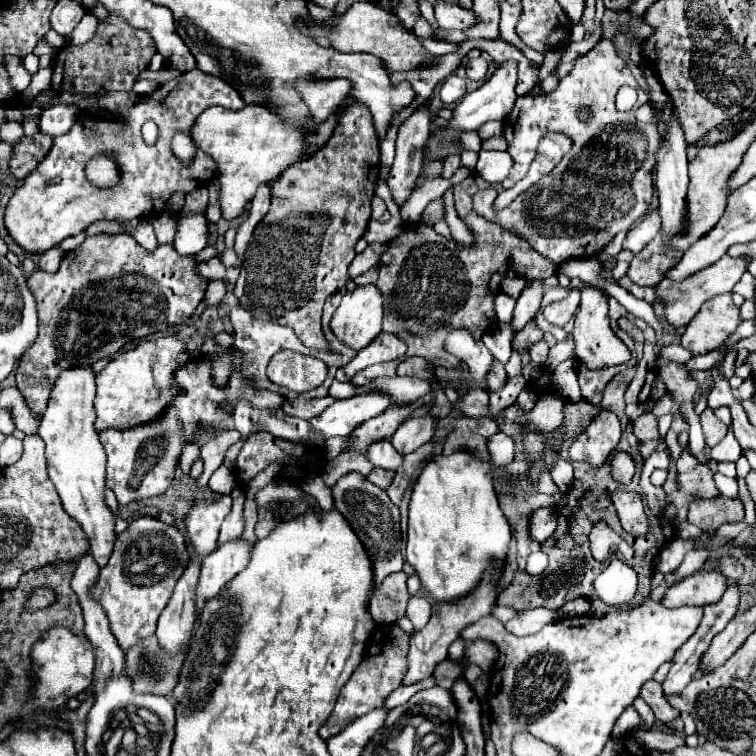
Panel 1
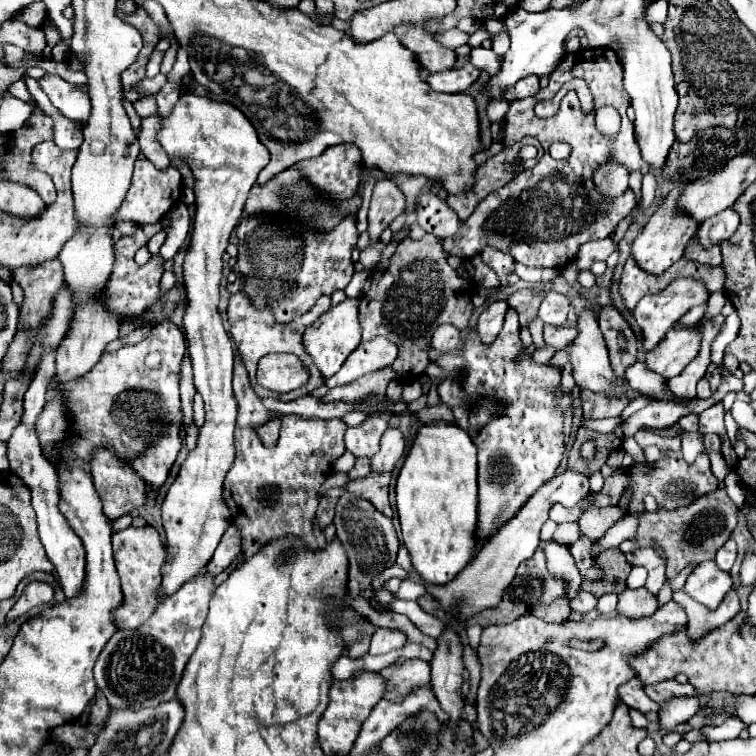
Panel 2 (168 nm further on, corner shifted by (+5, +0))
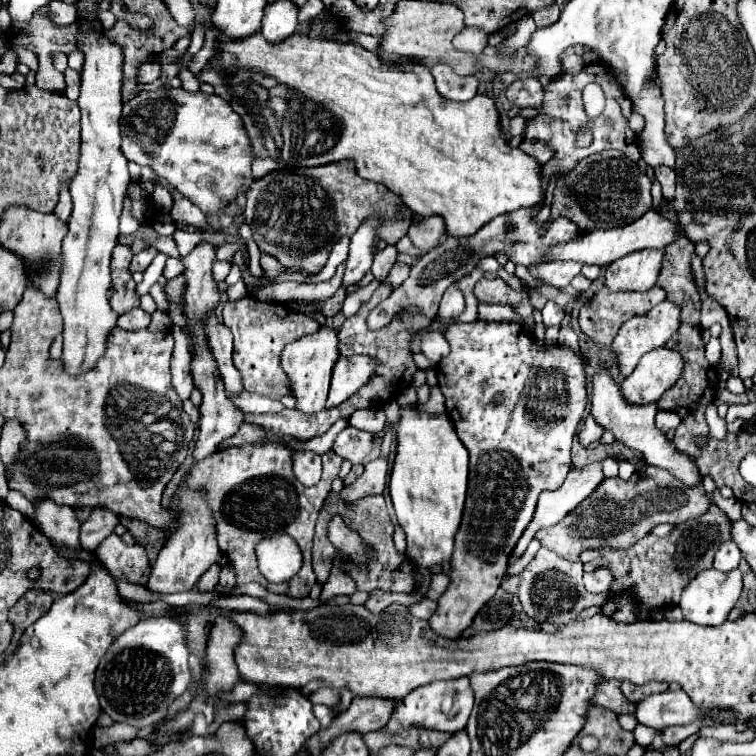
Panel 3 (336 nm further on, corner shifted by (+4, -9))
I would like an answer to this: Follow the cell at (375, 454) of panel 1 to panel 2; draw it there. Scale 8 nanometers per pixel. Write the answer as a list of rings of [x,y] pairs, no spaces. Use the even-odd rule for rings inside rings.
[[[380,414],[366,416],[366,420],[360,426],[346,428],[344,434],[344,444],[346,450],[350,450],[354,456],[374,456],[376,450],[380,448],[380,438],[384,430],[388,428],[388,422]]]

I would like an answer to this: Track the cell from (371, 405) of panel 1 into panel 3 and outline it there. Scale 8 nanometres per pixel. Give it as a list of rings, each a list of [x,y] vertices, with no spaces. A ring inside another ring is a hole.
[[[263,443],[263,445],[239,445],[225,447],[209,461],[195,465],[189,477],[191,487],[205,487],[209,491],[209,505],[217,517],[217,535],[219,549],[229,557],[231,565],[237,571],[237,583],[257,581],[269,587],[275,593],[285,593],[291,597],[307,597],[311,587],[317,583],[313,565],[311,565],[311,543],[317,513],[323,507],[325,497],[331,491],[333,479],[339,475],[343,459],[329,449],[323,453],[323,475],[321,483],[315,487],[305,487],[293,475],[293,449],[285,443]],[[289,535],[297,541],[303,553],[301,571],[285,581],[269,585],[269,581],[259,573],[255,545],[267,537]]]

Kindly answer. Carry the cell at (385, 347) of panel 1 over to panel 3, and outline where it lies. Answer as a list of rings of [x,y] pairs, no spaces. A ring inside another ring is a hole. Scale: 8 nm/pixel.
[[[365,355],[341,357],[333,367],[333,381],[329,389],[327,407],[335,407],[347,401],[355,391],[367,385],[369,379],[375,375],[377,365],[379,361],[375,357],[365,357]]]

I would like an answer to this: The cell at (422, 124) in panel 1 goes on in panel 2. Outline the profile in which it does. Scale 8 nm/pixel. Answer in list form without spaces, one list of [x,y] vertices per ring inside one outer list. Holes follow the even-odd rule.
[[[380,180],[374,186],[370,210],[368,210],[368,234],[370,234],[370,246],[380,240],[380,234],[384,228],[390,226],[392,220],[396,220],[404,212],[404,194],[396,188],[390,180]]]

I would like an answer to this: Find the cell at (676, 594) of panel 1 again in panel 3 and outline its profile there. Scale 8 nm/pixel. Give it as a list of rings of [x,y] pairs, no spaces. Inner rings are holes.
[[[707,569],[707,571],[697,573],[685,587],[681,601],[679,601],[679,605],[683,609],[683,617],[687,621],[693,621],[699,625],[721,625],[727,619],[729,611],[735,607],[735,603],[741,595],[741,587],[743,587],[743,581],[741,581],[739,569],[733,569],[729,573],[721,573],[717,569]]]

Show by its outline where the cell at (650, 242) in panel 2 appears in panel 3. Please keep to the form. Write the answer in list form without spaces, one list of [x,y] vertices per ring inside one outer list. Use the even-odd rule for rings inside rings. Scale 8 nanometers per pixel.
[[[641,249],[627,253],[607,269],[607,287],[611,291],[647,291],[657,285],[665,249]]]

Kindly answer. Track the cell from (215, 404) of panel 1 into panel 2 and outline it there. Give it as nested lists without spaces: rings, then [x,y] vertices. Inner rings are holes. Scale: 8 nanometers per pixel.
[[[100,450],[90,462],[94,488],[102,500],[104,516],[112,522],[146,502],[148,488],[128,464],[110,450]]]

